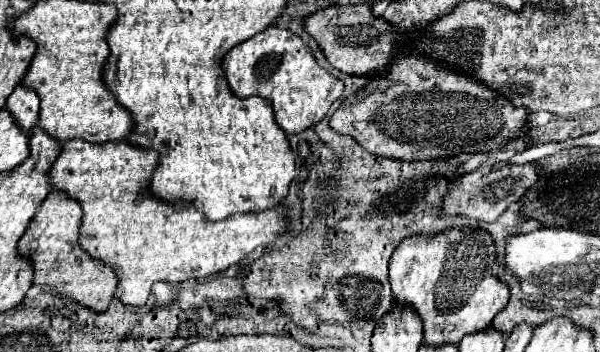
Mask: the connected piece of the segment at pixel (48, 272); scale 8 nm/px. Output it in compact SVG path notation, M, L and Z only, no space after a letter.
M51 191L41 203L37 217L31 219L25 235L17 243L17 253L27 257L33 265L33 285L41 285L45 291L53 291L69 299L81 307L87 307L93 313L103 313L115 295L115 273L111 273L105 265L95 265L83 249L79 249L79 221L81 221L81 205L77 201L67 199L65 193Z

